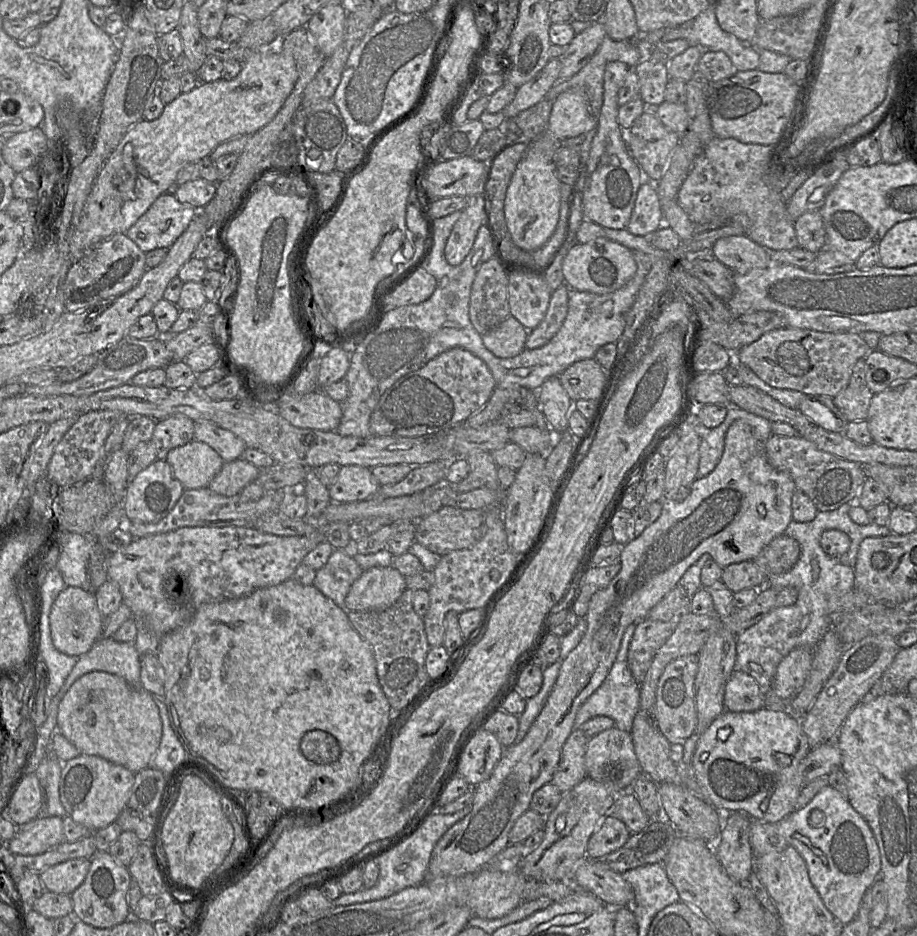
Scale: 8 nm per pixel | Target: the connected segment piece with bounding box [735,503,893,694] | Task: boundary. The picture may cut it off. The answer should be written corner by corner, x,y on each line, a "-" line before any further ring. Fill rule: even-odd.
846,503
832,511
818,511
816,517
809,522
792,519
784,532
798,541
800,557
789,571
774,574
767,579
767,585
774,588
795,588
798,592
797,601
791,606
770,611
736,639
735,669
752,676
764,694
771,690
777,667
785,656
799,647
815,649
825,632
830,629
830,615
838,609
839,599
855,588
853,568
823,551
820,546
822,533
831,529
846,533
853,543
853,554
857,554
861,541
866,537
893,534
887,526
874,523
862,526
854,523
848,514
851,505

